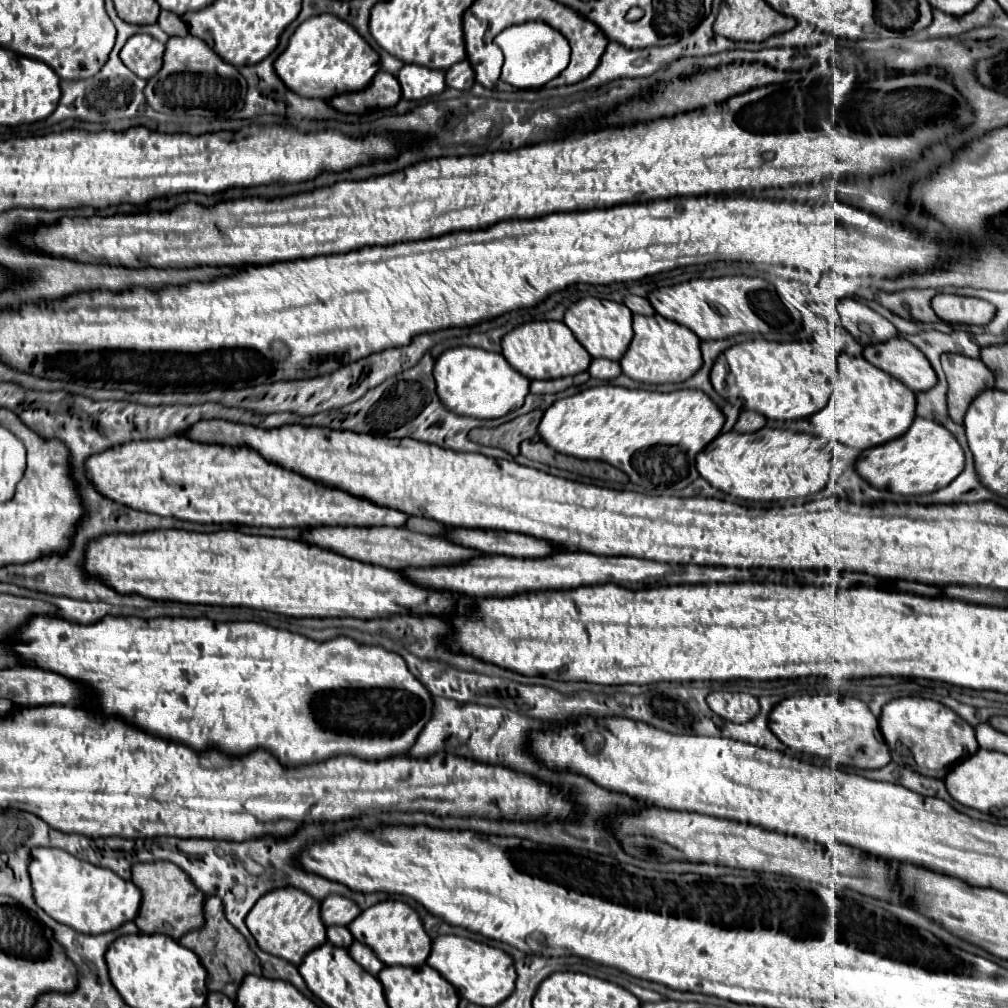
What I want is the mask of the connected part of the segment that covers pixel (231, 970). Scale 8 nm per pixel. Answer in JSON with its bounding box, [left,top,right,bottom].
[179,896,261,1000]

